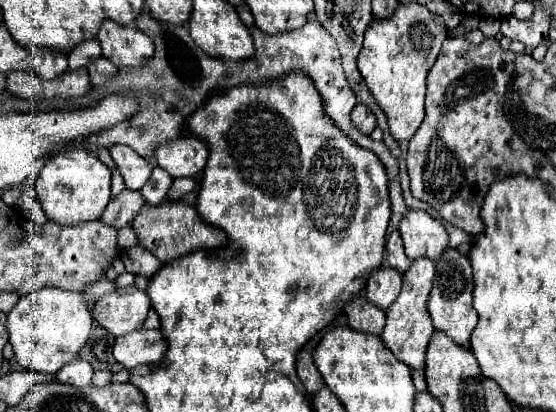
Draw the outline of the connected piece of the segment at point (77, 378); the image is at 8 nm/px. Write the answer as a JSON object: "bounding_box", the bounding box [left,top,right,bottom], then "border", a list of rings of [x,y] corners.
{"bounding_box":[56,360,94,386],"border":[[[76,360],[76,362],[70,362],[70,366],[64,366],[56,378],[62,382],[62,384],[72,384],[72,386],[92,386],[92,376],[94,376],[94,368],[84,362],[84,360]]]}

